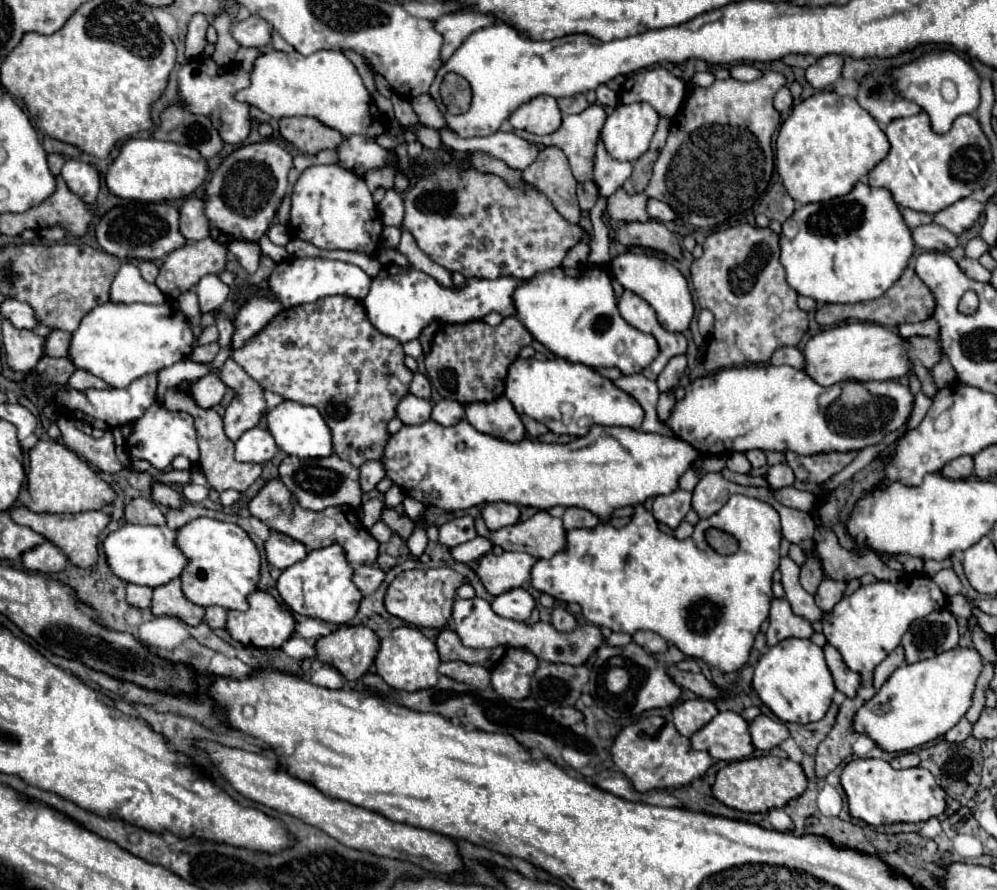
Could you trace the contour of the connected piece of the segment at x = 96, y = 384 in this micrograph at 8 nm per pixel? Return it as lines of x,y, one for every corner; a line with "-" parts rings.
75,370
71,380
69,380
69,388
75,388
75,390
87,390
87,388
99,388
99,390
107,390
111,388
107,382
103,382
101,378
89,374
87,370

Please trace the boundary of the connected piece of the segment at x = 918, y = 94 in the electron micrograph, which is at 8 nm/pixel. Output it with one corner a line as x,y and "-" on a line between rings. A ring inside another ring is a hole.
933,50
925,56
921,56
919,60
911,62
911,64
905,64
901,66
893,78
897,78
897,90
901,90
901,94
905,94
905,98
913,98
913,102
917,102
923,112
927,112
931,116
931,126
937,134
945,134
953,120
961,114
973,114
977,108
979,108
979,86
981,86
981,78
979,74
975,72
975,68
965,62
963,58
959,58
955,52
949,52
949,50
-
943,80
951,80
955,82
957,90
959,90
959,96
953,100
953,102
947,102
943,100
941,96
941,82

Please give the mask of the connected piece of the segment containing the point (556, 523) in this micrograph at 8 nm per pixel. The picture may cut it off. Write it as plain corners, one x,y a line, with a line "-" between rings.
539,510
527,522
517,522
497,532
487,530
481,518
475,520
475,526
477,534
487,536
503,550
519,550
547,560
567,548
567,530
563,528
563,520
553,518
547,510

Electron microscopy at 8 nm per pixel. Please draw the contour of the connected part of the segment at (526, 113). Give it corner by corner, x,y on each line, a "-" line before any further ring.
537,96
531,102
519,106
511,114
509,122
513,128
545,136
561,126
561,112
553,96

